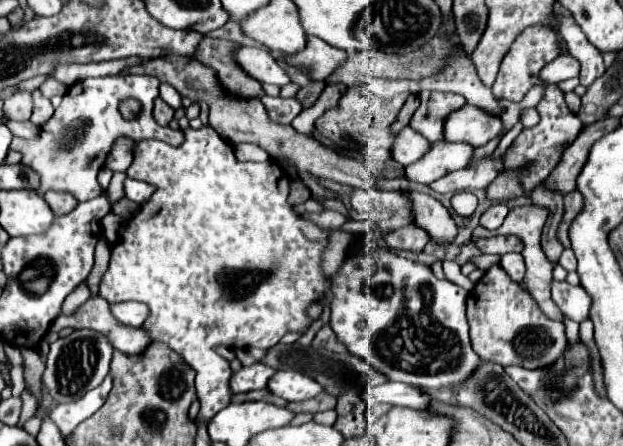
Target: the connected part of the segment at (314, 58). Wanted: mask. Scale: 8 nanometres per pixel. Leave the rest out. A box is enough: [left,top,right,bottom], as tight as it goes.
[288,36,348,80]

